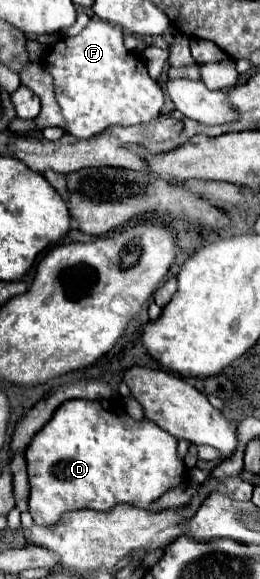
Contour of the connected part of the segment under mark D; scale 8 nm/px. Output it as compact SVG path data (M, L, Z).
M71 400L59 406L55 418L27 446L25 458L31 482L31 516L39 526L53 526L69 510L109 512L117 504L149 509L167 490L185 482L185 464L177 454L177 438L161 430L153 420L133 420L123 408L113 408L107 402Z

